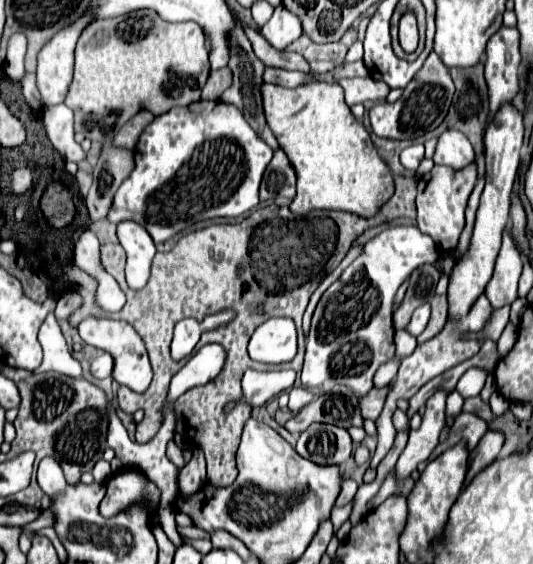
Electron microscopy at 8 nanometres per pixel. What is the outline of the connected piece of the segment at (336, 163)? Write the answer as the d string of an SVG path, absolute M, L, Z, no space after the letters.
M310 82L298 88L264 84L262 96L266 122L298 176L298 192L290 210L306 214L324 208L360 214L362 218L376 216L394 194L394 178L378 156L368 130L346 106L342 86L328 82Z

